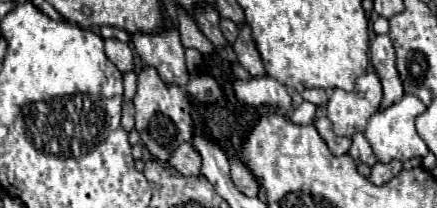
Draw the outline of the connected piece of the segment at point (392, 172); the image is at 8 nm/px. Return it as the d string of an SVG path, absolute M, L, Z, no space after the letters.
M391 161L391 163L375 163L371 173L369 173L369 181L373 185L383 185L389 179L393 179L397 173L401 173L401 161Z

